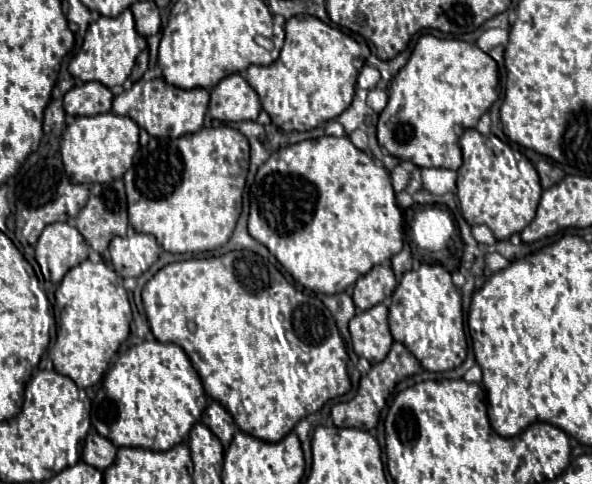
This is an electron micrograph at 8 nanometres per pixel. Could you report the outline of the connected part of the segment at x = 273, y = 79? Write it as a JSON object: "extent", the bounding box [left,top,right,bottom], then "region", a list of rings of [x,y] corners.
{"extent":[247,16,369,132],"region":[[[295,16],[285,24],[281,56],[269,66],[249,66],[247,82],[257,92],[271,122],[285,132],[311,130],[337,118],[351,106],[357,74],[369,50],[349,34],[321,22],[315,16]]]}

